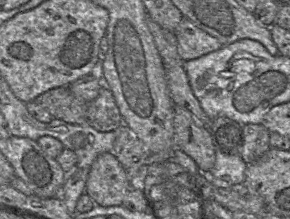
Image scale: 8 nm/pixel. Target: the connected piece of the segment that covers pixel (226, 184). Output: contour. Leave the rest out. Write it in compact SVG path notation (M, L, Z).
M216 150L214 167L207 174L216 187L230 189L235 184L245 182L247 164L240 155L229 155Z

